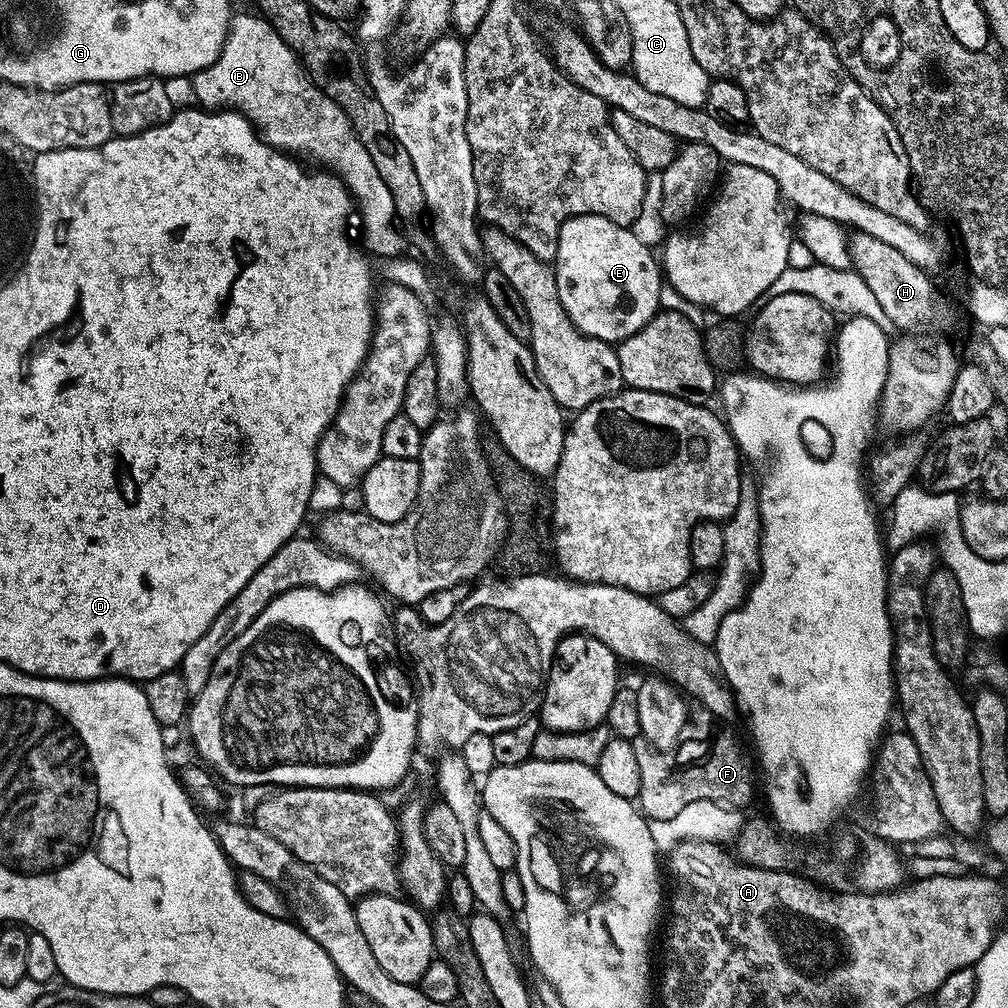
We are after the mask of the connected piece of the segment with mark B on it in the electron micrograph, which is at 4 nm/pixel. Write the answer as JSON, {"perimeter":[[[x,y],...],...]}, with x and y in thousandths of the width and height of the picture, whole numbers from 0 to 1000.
{"perimeter":[[[231,15],[226,29],[226,41],[223,42],[218,57],[208,65],[204,65],[201,70],[190,72],[189,78],[192,91],[195,93],[194,103],[199,108],[229,109],[238,112],[248,120],[255,132],[260,133],[262,140],[277,151],[283,153],[299,151],[311,160],[314,160],[316,155],[329,155],[329,165],[341,159],[341,167],[345,167],[345,179],[349,179],[353,187],[365,187],[365,183],[361,183],[365,175],[353,175],[353,171],[357,171],[353,163],[365,163],[365,159],[353,159],[353,155],[361,155],[361,151],[353,151],[353,147],[349,147],[349,151],[321,151],[321,147],[337,147],[337,143],[353,143],[356,137],[353,136],[349,122],[344,119],[341,110],[311,81],[294,56],[294,52],[288,50],[288,46],[284,46],[276,30],[272,30],[270,23],[261,16]]]}

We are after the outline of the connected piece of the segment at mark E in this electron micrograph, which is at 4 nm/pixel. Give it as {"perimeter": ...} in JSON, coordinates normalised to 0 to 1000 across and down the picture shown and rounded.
{"perimeter":[[[570,214],[558,223],[550,259],[554,296],[574,329],[611,343],[616,337],[637,327],[637,323],[641,323],[641,319],[656,309],[657,266],[652,255],[651,258],[647,255],[647,248],[631,235],[626,225],[610,222],[600,214]]]}

